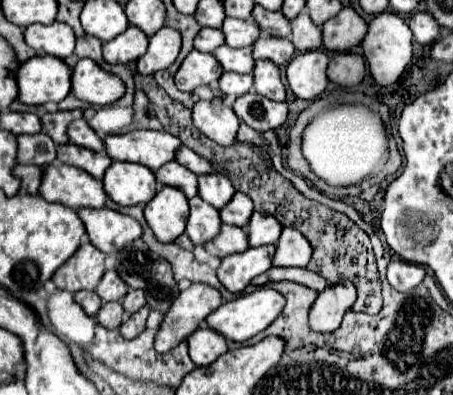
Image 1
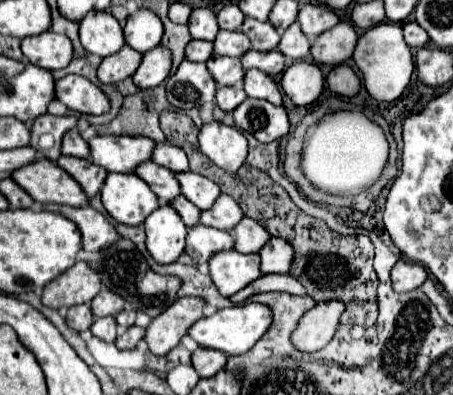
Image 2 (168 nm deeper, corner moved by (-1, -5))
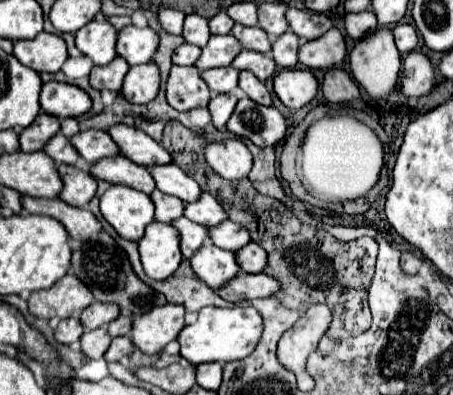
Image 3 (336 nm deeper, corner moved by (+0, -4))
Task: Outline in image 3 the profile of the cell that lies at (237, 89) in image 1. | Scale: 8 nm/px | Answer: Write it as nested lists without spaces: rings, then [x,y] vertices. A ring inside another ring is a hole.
[[[217,93],[209,101],[209,111],[211,111],[211,123],[217,129],[225,129],[225,123],[229,121],[233,109],[237,105],[237,97],[227,95],[227,93]]]

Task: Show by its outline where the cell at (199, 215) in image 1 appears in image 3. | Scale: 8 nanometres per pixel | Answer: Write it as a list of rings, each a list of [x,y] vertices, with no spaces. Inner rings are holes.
[[[153,191],[151,193],[151,201],[155,205],[155,219],[157,221],[163,221],[163,223],[169,223],[169,221],[175,221],[179,217],[183,217],[183,209],[185,209],[185,203],[179,199],[179,197],[173,197],[173,195],[165,195],[161,191]]]

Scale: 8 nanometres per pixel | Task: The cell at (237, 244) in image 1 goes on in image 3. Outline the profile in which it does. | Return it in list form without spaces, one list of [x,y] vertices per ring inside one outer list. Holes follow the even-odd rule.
[[[181,217],[181,219],[173,221],[171,225],[181,233],[181,253],[187,259],[209,239],[209,229],[189,221],[187,217]]]

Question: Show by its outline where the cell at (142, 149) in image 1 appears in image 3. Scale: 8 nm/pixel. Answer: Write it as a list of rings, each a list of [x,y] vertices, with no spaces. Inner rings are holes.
[[[95,129],[81,131],[81,133],[71,137],[71,143],[75,145],[79,155],[89,165],[93,165],[93,163],[97,163],[99,159],[105,159],[105,157],[119,157],[121,155],[119,145],[105,131],[95,131]]]

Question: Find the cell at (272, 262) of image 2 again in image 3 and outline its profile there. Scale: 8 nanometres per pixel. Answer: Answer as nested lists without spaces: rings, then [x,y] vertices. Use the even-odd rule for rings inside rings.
[[[249,243],[245,245],[245,249],[237,251],[237,259],[241,261],[241,269],[245,273],[261,273],[269,261],[267,251],[257,243]]]

